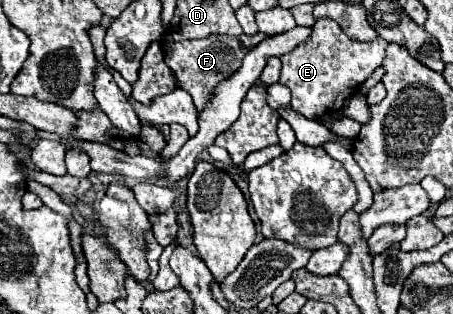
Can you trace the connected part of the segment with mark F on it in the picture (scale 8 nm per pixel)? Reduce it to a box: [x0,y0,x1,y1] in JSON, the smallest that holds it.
[161,33,267,111]

